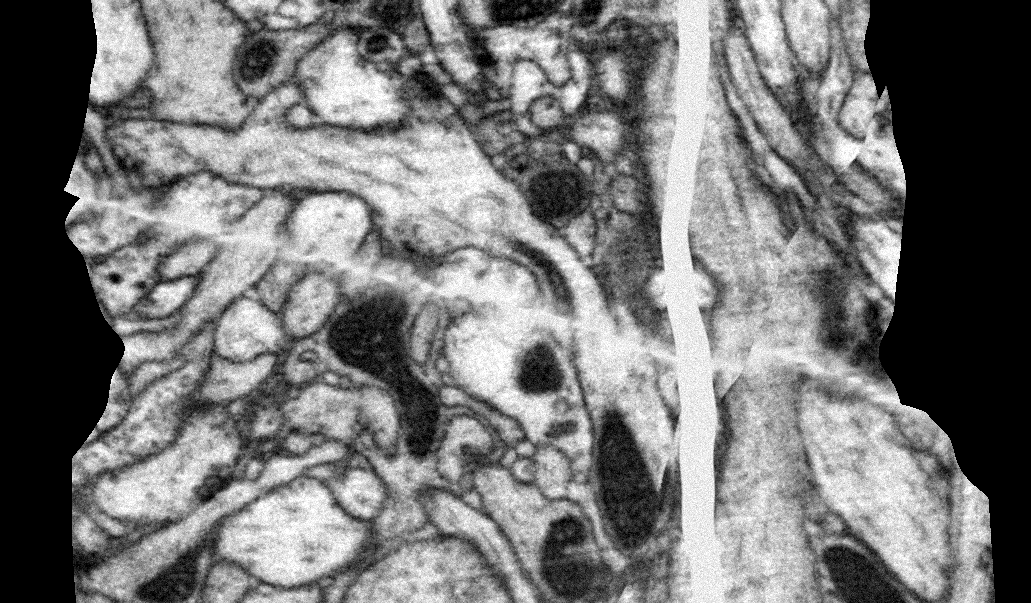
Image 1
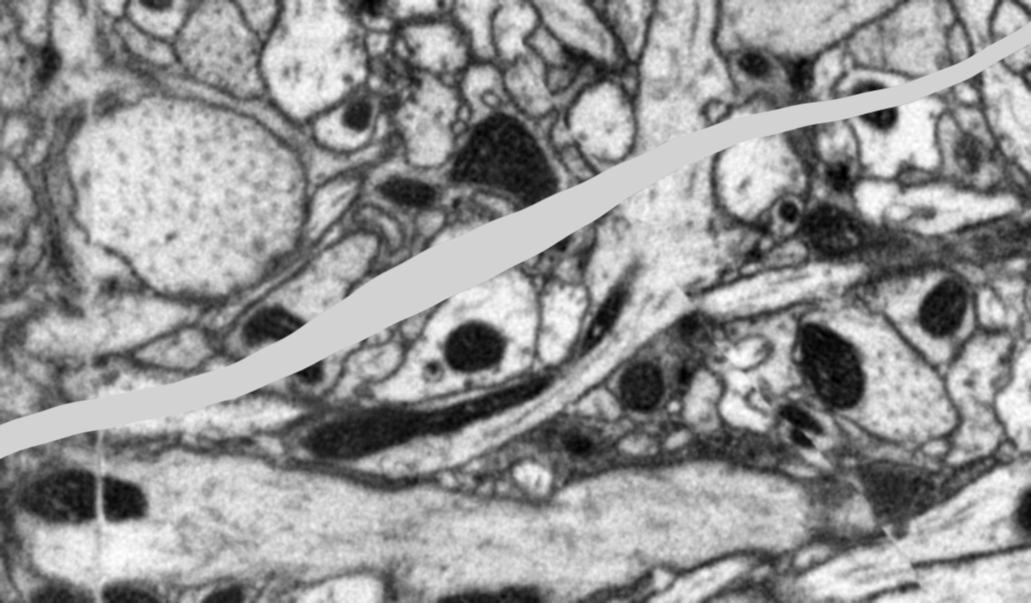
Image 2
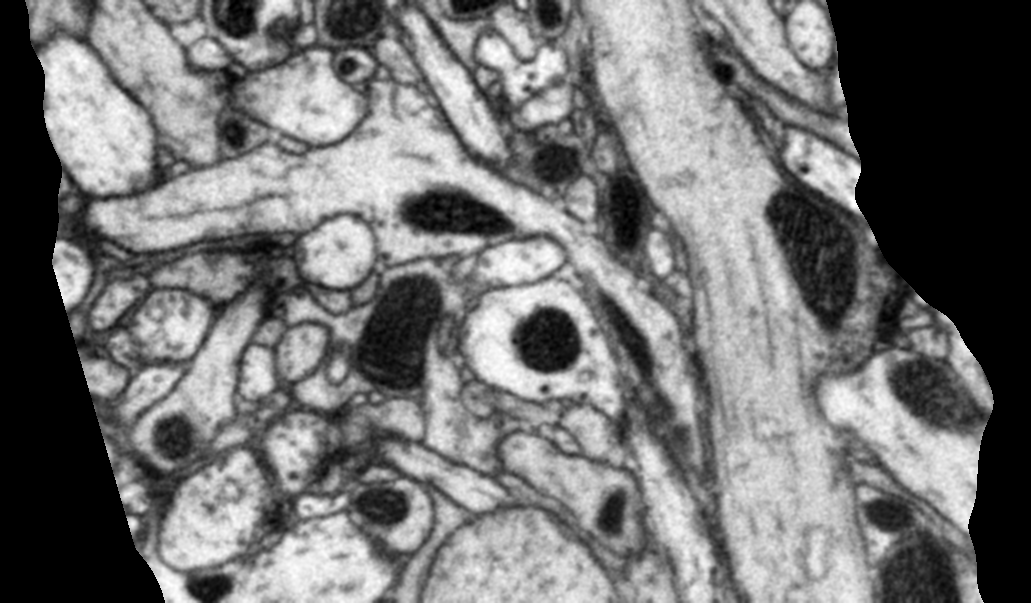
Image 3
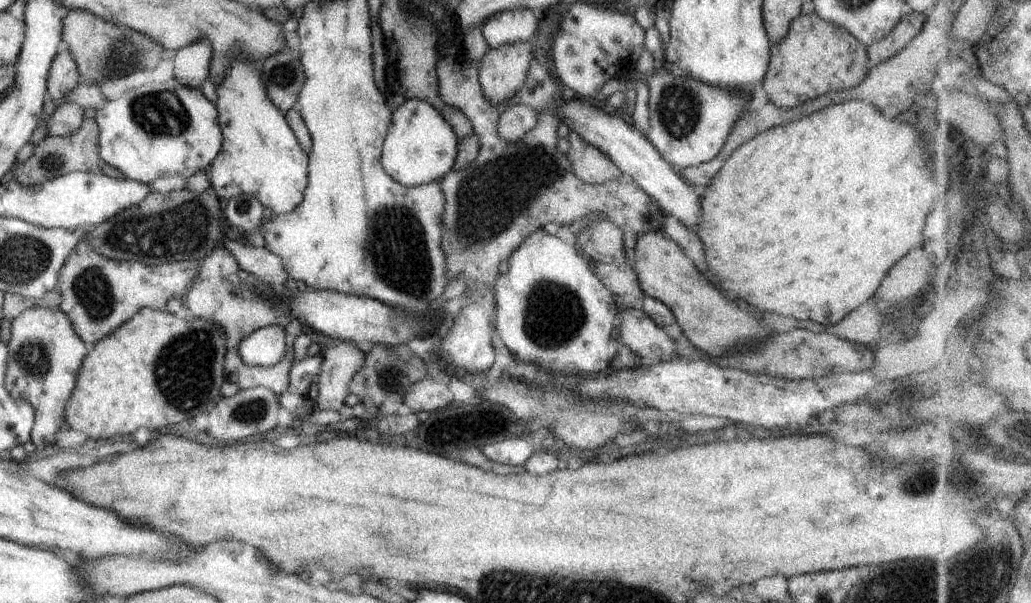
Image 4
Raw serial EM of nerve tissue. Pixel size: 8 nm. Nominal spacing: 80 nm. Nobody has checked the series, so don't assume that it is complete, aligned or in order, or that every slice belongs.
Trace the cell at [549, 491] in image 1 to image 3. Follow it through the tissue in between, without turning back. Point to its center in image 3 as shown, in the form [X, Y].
[594, 430]

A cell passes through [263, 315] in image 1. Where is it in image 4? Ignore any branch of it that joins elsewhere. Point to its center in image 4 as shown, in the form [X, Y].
[515, 26]

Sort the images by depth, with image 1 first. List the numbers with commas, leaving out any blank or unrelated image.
1, 2, 3, 4

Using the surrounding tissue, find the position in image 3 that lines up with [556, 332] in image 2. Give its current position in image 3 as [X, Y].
[521, 267]

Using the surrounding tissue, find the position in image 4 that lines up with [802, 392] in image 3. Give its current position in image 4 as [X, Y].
[682, 551]

